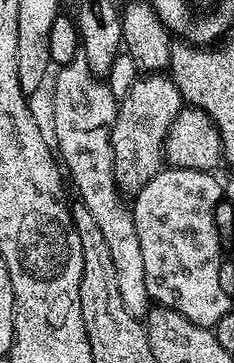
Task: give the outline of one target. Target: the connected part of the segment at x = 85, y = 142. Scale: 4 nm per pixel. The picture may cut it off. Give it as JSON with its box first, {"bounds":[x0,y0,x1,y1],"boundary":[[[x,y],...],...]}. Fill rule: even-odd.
{"bounds":[54,55,150,317],"boundary":[[[83,55],[76,56],[61,67],[54,97],[55,151],[66,169],[67,177],[69,174],[80,194],[79,201],[90,210],[90,214],[94,214],[94,222],[98,222],[102,229],[126,310],[135,316],[147,317],[150,301],[146,290],[146,270],[142,263],[142,246],[138,243],[138,229],[134,226],[131,207],[116,189],[114,182],[112,127],[116,121],[118,98],[107,82],[92,73]]]}

